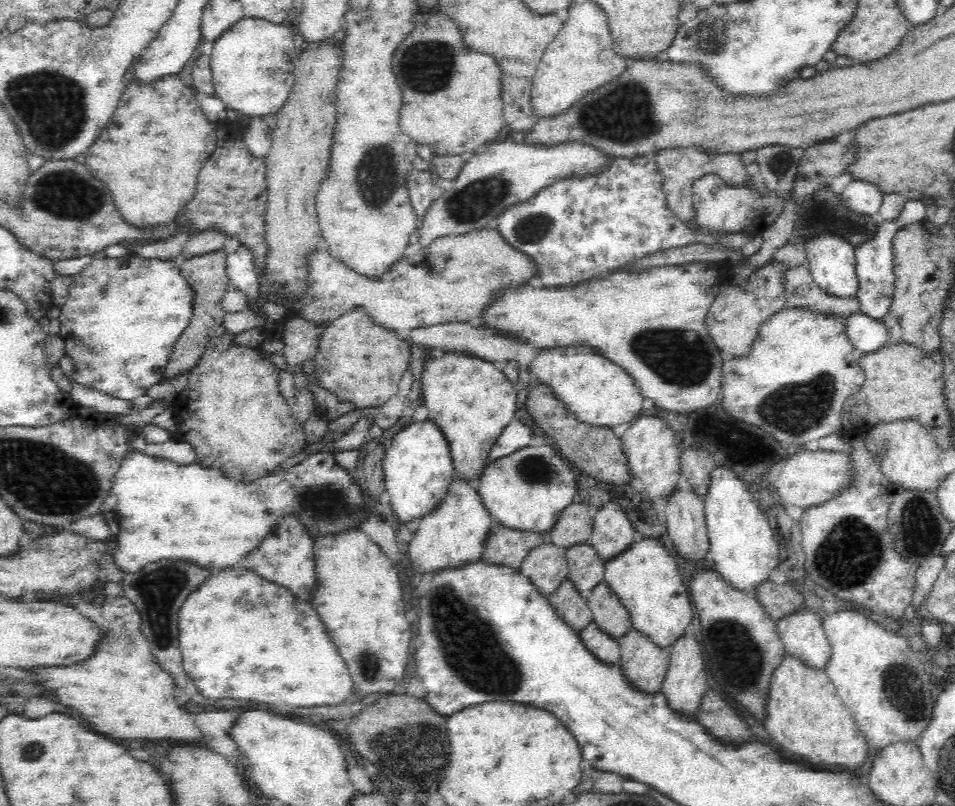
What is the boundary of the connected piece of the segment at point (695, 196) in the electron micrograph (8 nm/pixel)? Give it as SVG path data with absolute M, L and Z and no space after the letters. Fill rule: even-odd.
M700 178L697 180L696 183L693 184L692 186L692 204L694 205L694 211L696 211L696 223L698 223L699 226L699 230L701 231L701 233L707 233L710 232L710 230L725 230L725 232L729 232L729 233L742 233L742 234L746 234L746 232L743 232L742 229L744 228L744 226L750 226L750 220L748 220L748 218L750 218L750 212L751 210L760 210L760 217L762 218L763 222L767 225L767 227L770 227L773 222L776 220L776 217L778 216L778 213L783 209L783 204L784 202L782 202L779 198L776 198L775 196L773 196L773 194L771 194L771 192L769 192L769 190L767 190L762 184L761 181L759 179L757 179L757 185L755 188L751 188L750 187L746 187L744 186L743 188L732 188L731 186L728 185L724 185L724 182L722 182L722 184L720 184L720 186L716 186L716 184L714 184L714 186L712 186L712 184L708 184L708 182L706 182L706 178Z

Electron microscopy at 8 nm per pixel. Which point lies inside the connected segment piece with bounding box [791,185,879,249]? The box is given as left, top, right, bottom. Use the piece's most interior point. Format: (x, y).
(823, 211)

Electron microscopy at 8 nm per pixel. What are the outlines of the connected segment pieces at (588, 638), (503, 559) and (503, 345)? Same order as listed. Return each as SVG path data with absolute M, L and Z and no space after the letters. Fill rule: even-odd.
M590 622L584 630L580 630L579 637L590 656L593 656L600 664L605 666L619 664L621 652L618 641L604 634L604 631L593 622Z
M493 525L486 539L481 562L508 566L512 571L519 572L528 552L547 542L547 538L533 533L525 534Z
M454 321L411 328L402 335L410 345L427 346L436 353L455 352L456 354L465 354L466 356L480 358L488 363L494 363L499 367L510 360L517 360L520 364L529 365L537 354L537 350L534 350L530 344L522 344L519 340L502 338L493 330L485 328L483 324L478 325L469 321Z

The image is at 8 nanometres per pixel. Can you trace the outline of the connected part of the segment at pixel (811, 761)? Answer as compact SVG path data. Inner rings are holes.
M786 654L782 664L774 670L770 687L766 706L769 718L763 724L780 750L796 756L794 762L802 762L810 768L816 766L816 772L854 772L862 768L868 758L866 738L825 672L811 670Z

